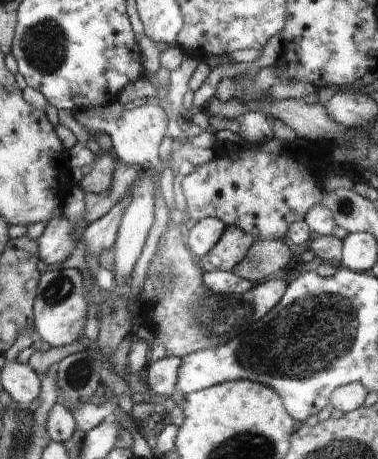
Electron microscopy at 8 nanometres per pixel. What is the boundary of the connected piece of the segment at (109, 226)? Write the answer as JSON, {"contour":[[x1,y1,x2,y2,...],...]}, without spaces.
{"contour":[[130,195,118,200,106,215,100,216,93,222,86,224,82,239,86,247,98,258,101,251,113,247,117,238,117,231,121,224,125,207,131,202]]}

